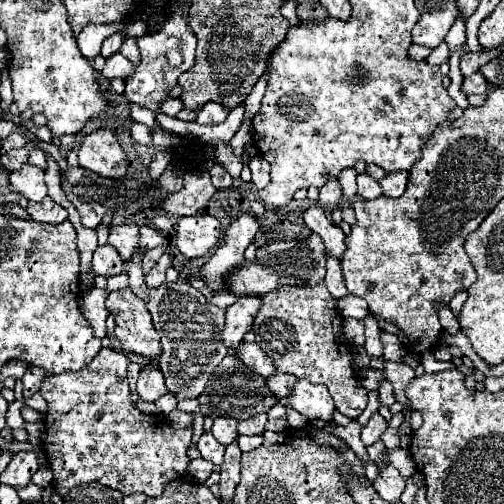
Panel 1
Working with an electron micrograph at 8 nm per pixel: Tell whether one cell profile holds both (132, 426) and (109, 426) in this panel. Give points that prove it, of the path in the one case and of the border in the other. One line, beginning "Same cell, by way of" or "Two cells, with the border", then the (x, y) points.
Same cell, by way of (121, 428)

